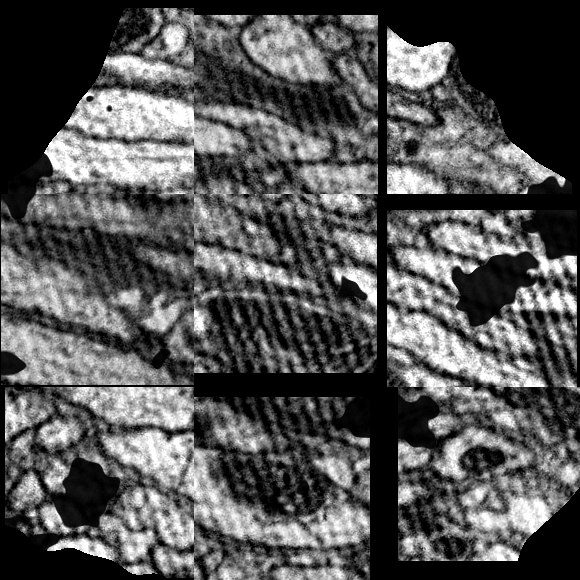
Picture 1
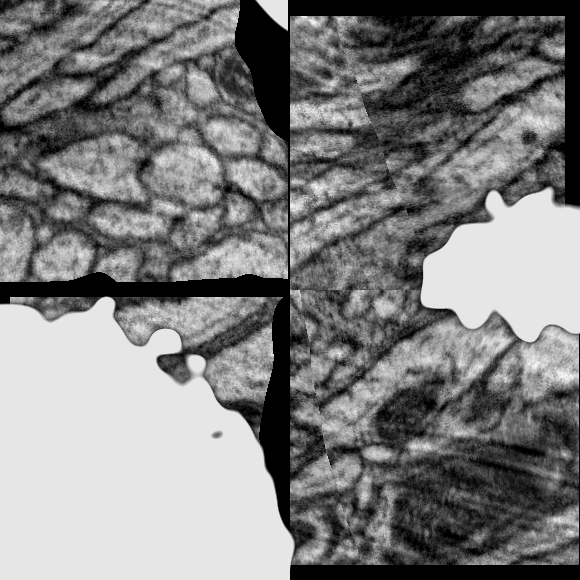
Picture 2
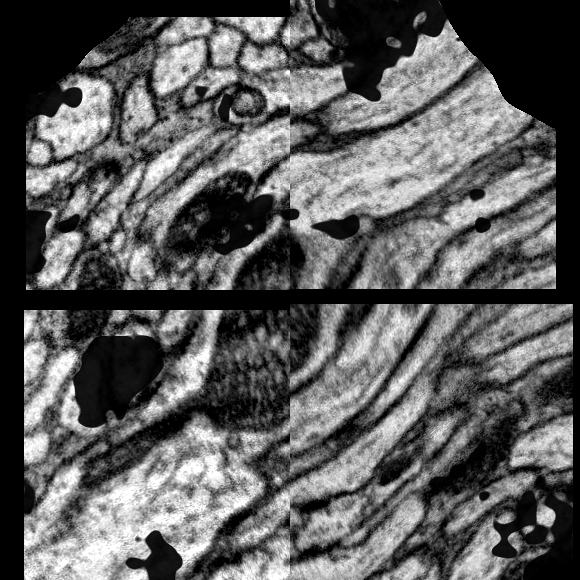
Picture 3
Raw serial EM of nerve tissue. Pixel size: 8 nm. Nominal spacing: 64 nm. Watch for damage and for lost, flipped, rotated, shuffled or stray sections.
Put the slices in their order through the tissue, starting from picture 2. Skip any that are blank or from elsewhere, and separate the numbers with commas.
2, 1, 3

